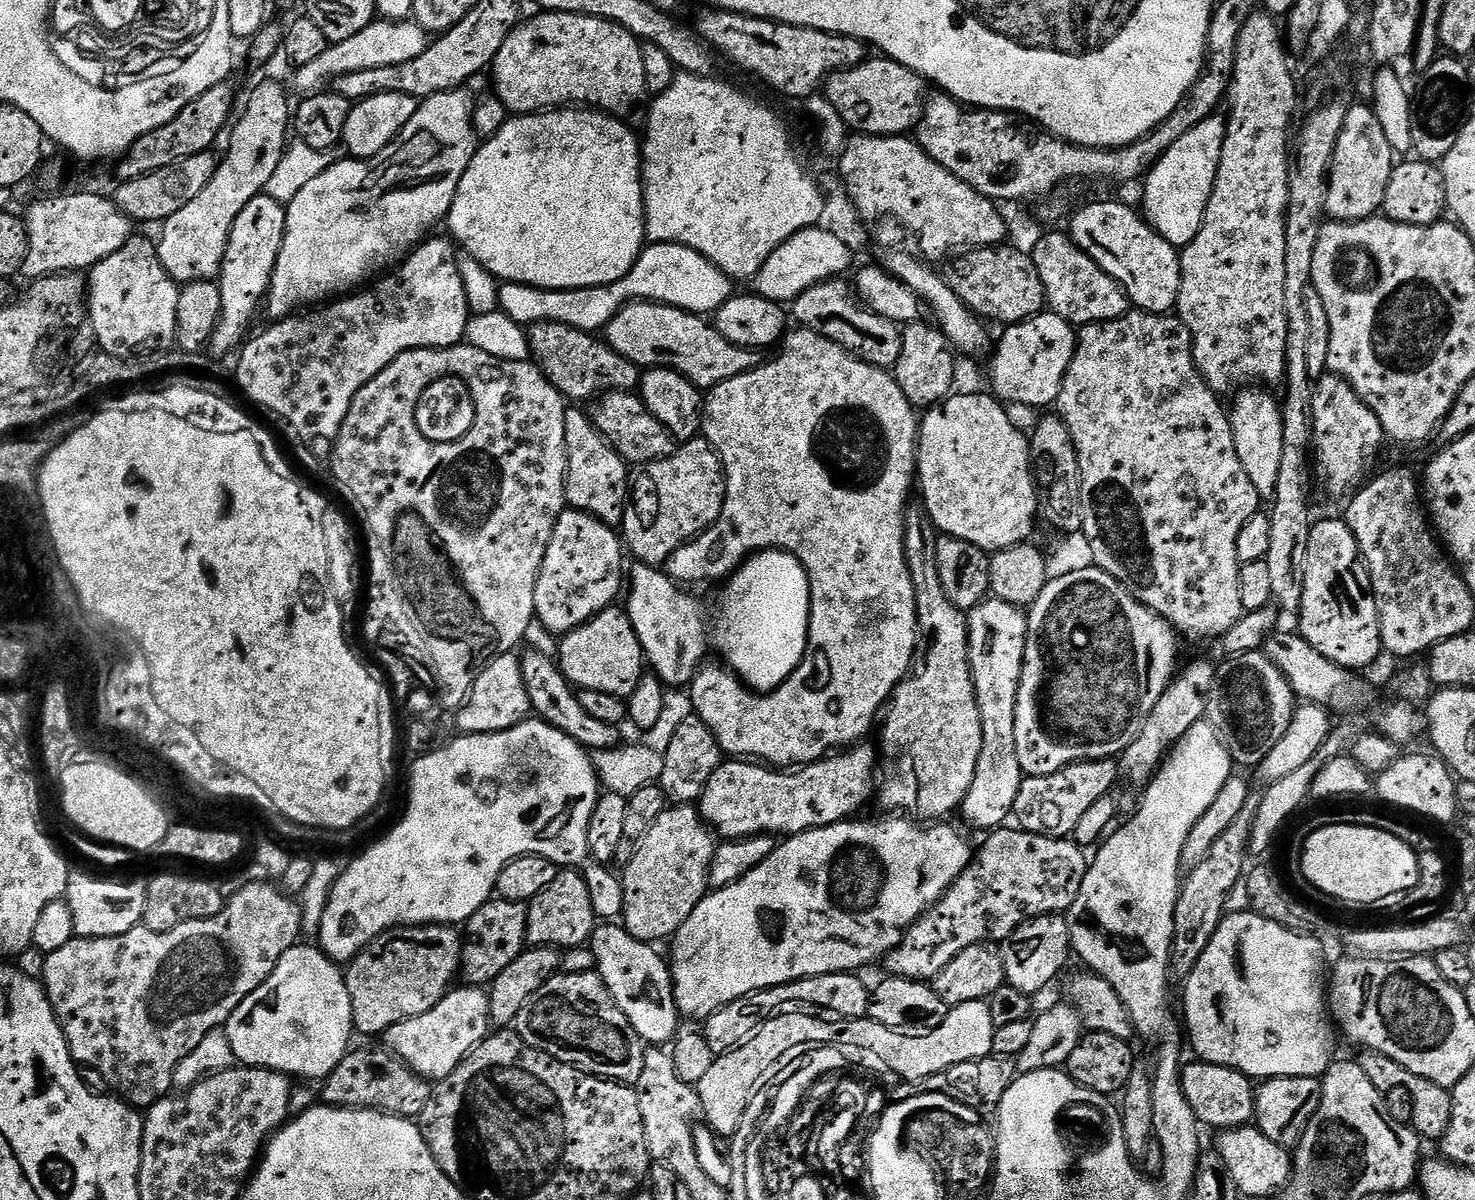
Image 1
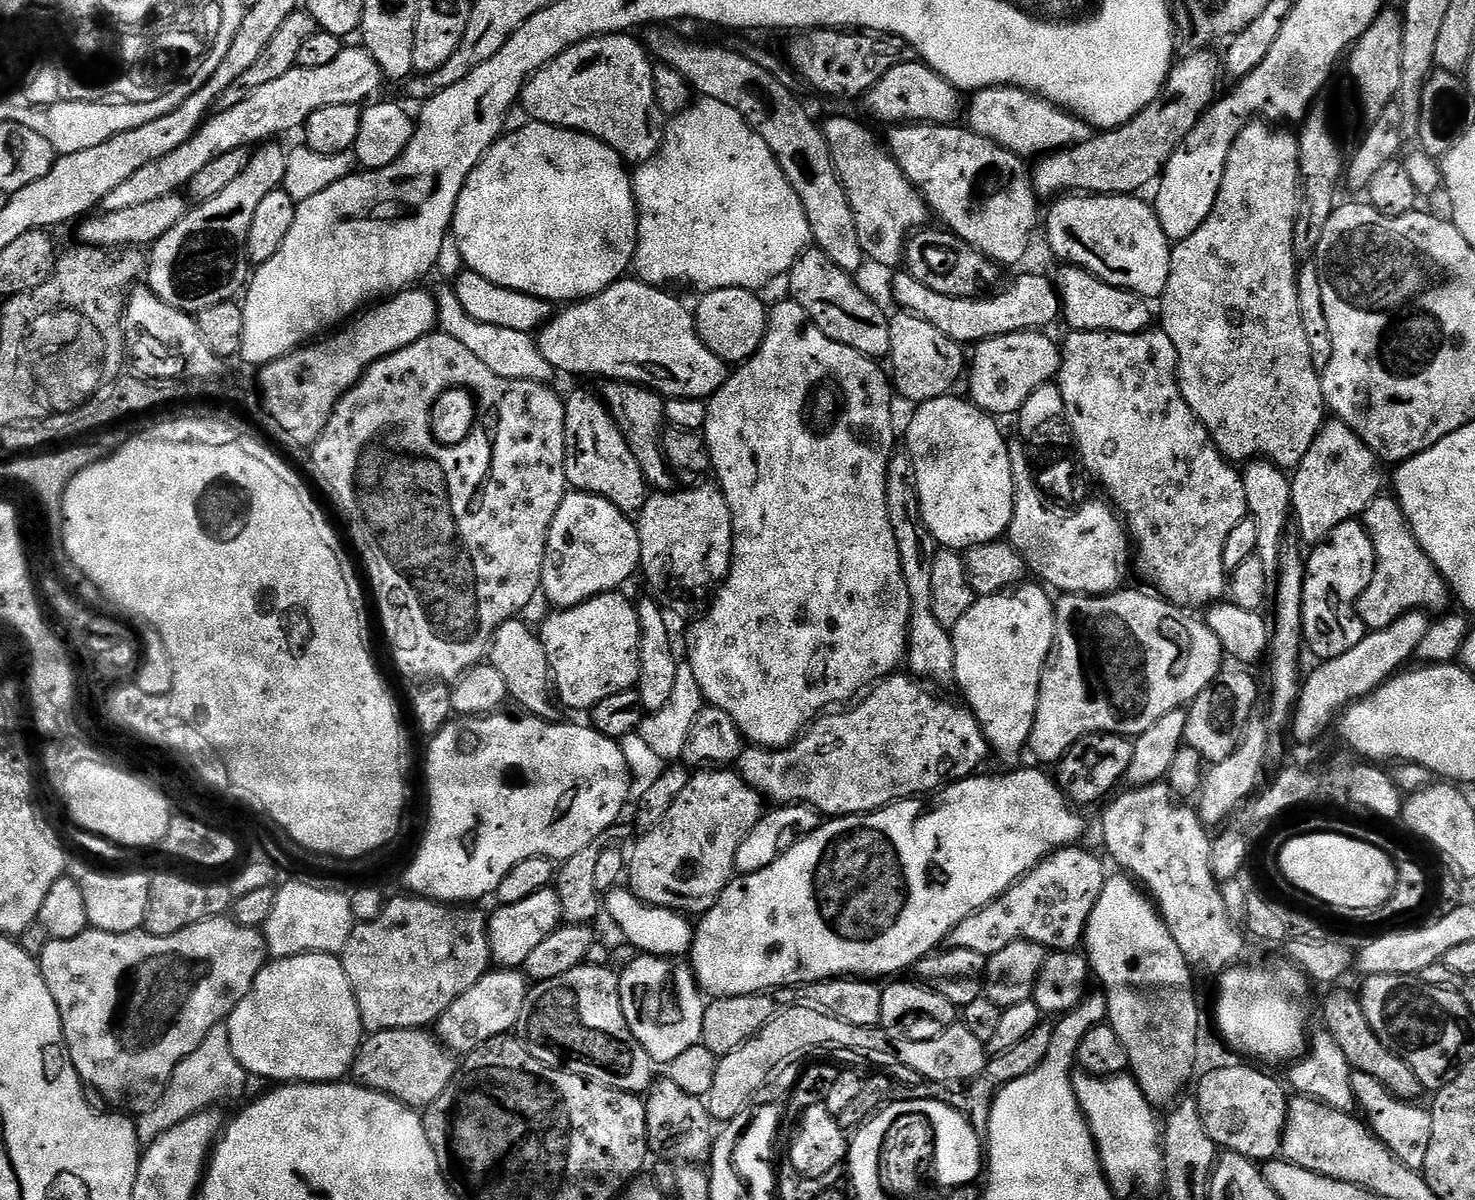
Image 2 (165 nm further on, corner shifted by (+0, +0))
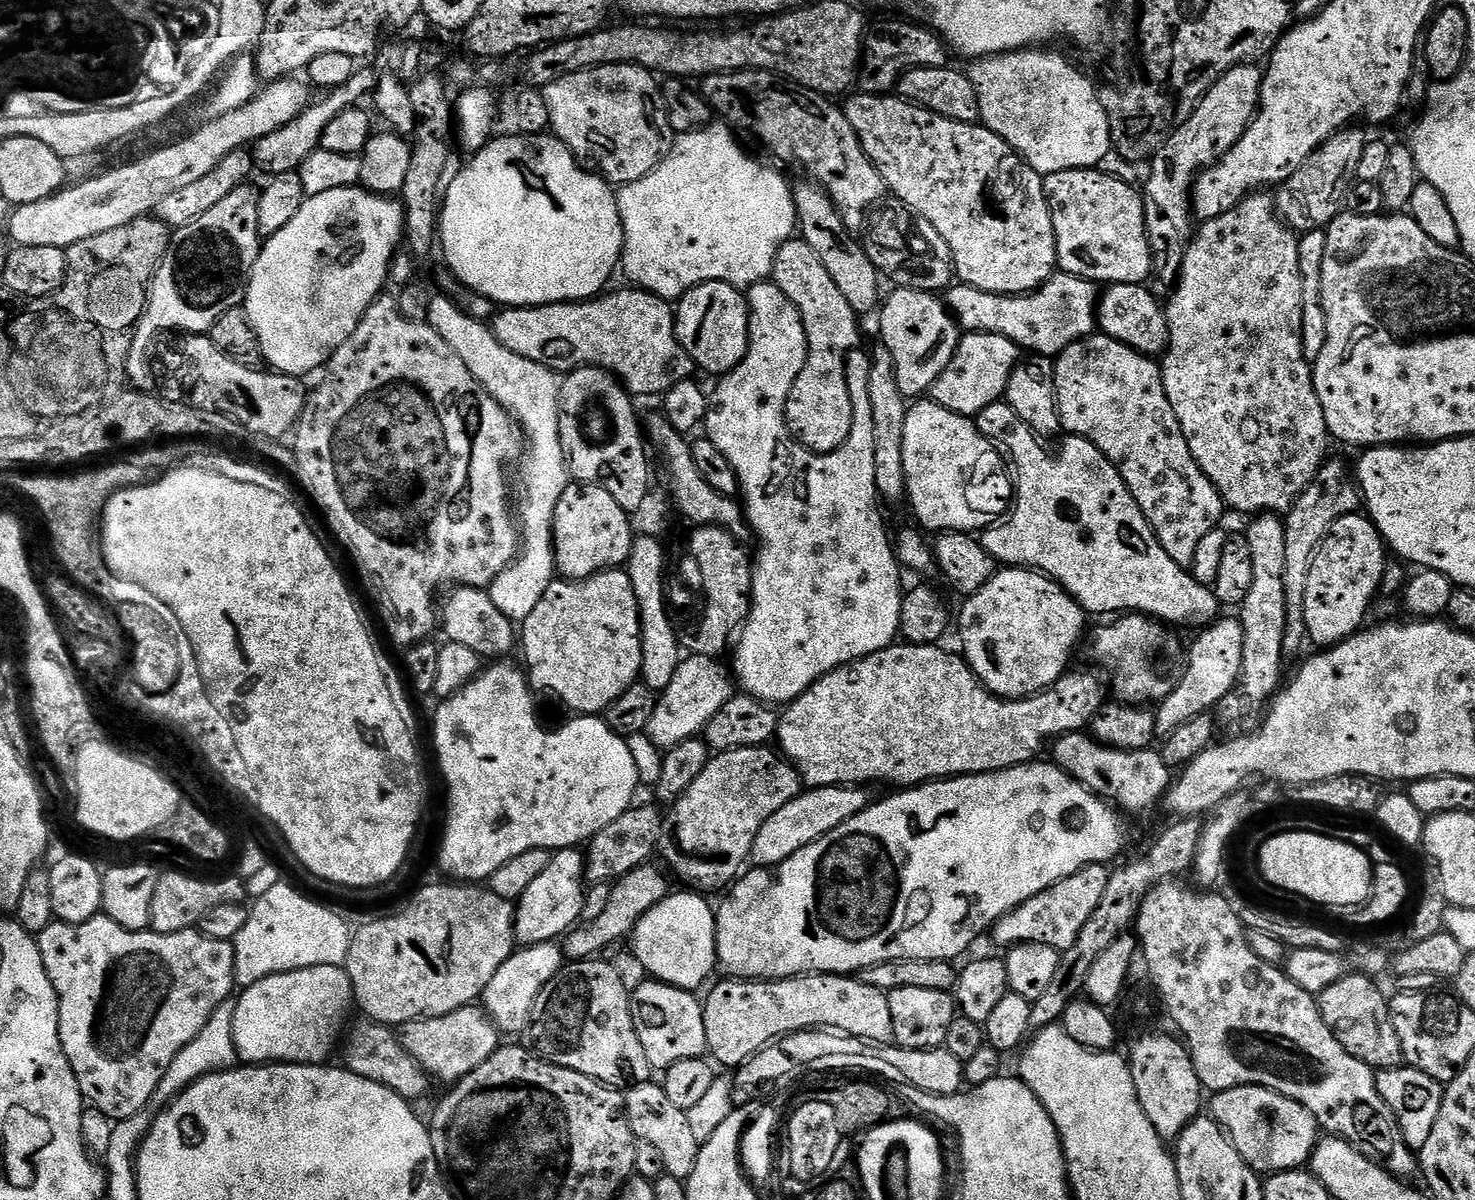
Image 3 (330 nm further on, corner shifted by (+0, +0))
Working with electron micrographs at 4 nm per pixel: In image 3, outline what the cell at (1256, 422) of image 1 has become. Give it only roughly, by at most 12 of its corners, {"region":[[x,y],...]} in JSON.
{"region":[[1246,529],[1254,586],[1238,609],[1242,670],[1226,708],[1259,717],[1286,663],[1286,530]]}

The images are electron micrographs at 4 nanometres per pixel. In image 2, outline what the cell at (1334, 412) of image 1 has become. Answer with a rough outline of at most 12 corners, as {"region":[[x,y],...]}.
{"region":[[1321,425],[1290,476],[1301,545],[1363,517],[1382,492],[1350,426]]}

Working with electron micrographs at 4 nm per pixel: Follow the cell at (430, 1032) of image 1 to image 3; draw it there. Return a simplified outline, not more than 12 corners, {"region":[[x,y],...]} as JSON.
{"region":[[553,942],[498,966],[482,1007],[501,1033],[523,1033],[538,994],[565,963]]}

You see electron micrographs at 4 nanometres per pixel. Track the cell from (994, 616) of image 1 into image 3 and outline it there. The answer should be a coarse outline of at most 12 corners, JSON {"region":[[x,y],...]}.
{"region":[[1005,567],[963,603],[962,655],[1002,700],[1069,671],[1079,602]]}

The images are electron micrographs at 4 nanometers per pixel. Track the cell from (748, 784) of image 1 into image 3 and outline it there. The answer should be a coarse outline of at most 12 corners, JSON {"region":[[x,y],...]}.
{"region":[[896,642],[818,678],[774,740],[808,788],[903,790],[1033,763],[1097,673],[1002,700]]}

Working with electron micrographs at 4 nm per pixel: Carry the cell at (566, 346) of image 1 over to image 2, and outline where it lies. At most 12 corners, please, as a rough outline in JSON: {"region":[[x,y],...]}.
{"region":[[609,380],[602,399],[653,493],[677,487],[660,449],[665,397]]}

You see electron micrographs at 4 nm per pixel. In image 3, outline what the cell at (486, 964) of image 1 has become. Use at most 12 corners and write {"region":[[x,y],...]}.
{"region":[[552,852],[515,901],[517,945],[559,941],[581,923],[585,853]]}

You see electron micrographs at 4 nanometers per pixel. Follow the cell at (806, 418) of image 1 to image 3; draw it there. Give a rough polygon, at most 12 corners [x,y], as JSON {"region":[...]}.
{"region":[[771,282],[703,427],[751,531],[734,680],[787,706],[892,647],[902,565],[874,482],[869,353],[850,438],[784,425],[808,357]]}

